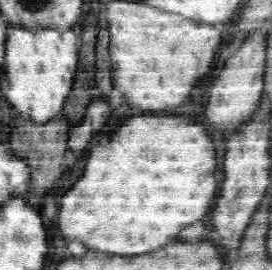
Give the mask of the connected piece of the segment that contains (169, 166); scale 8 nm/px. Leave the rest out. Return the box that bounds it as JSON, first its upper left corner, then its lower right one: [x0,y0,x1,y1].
[58,116,218,254]

